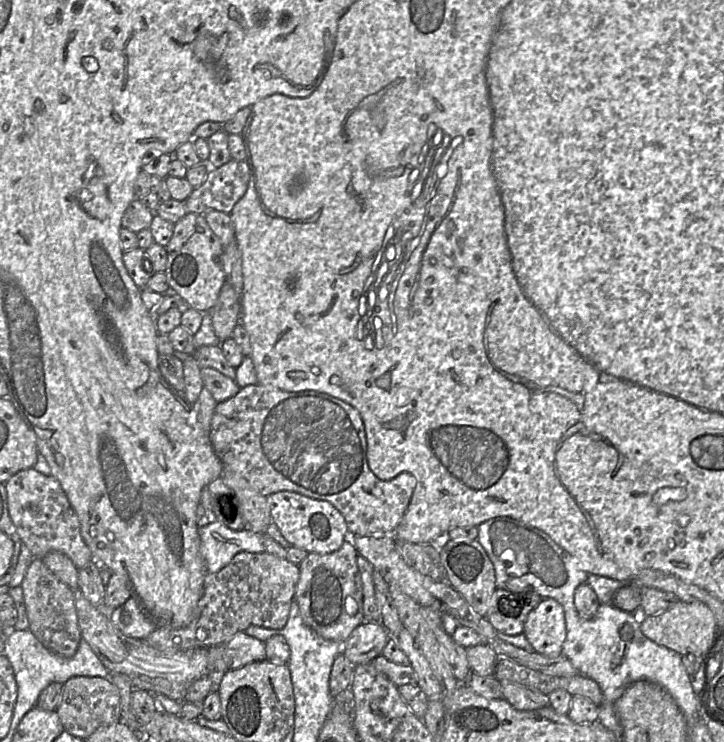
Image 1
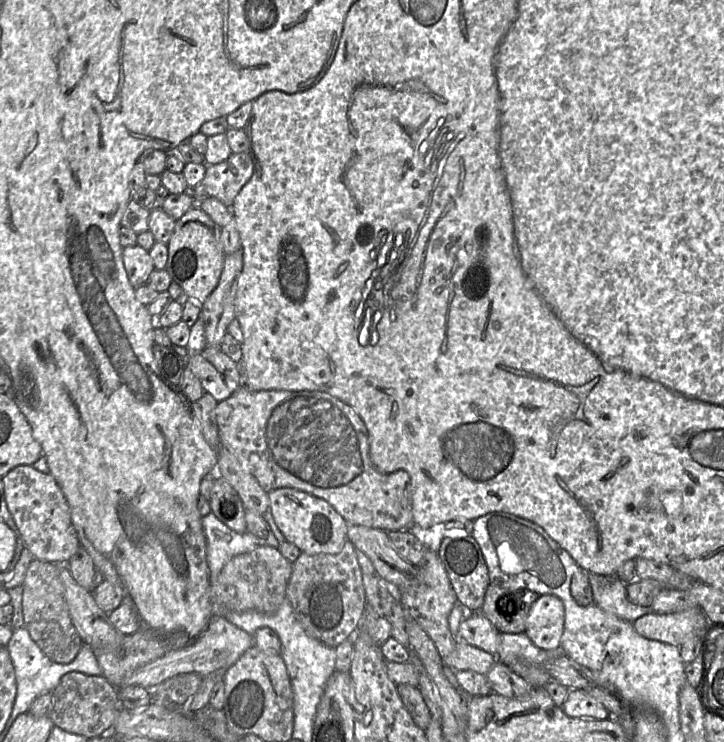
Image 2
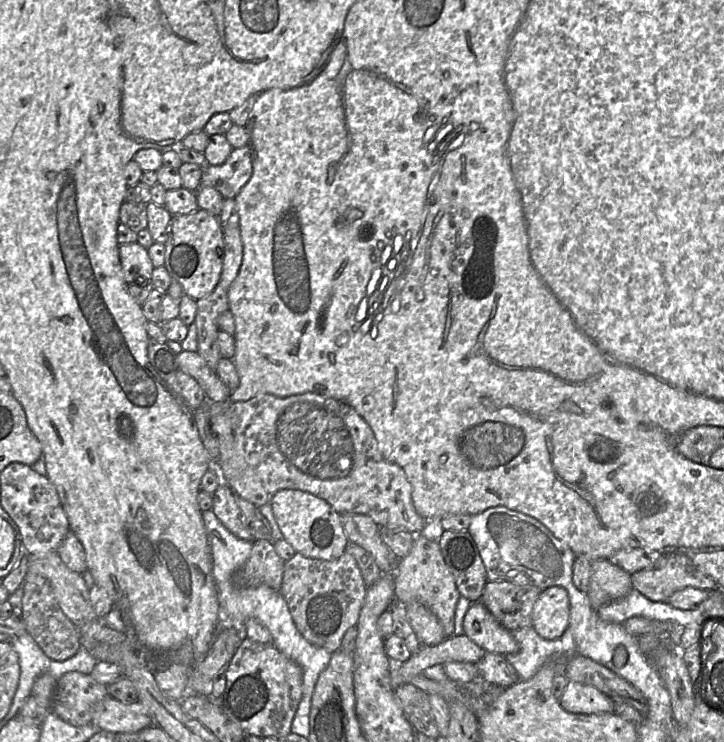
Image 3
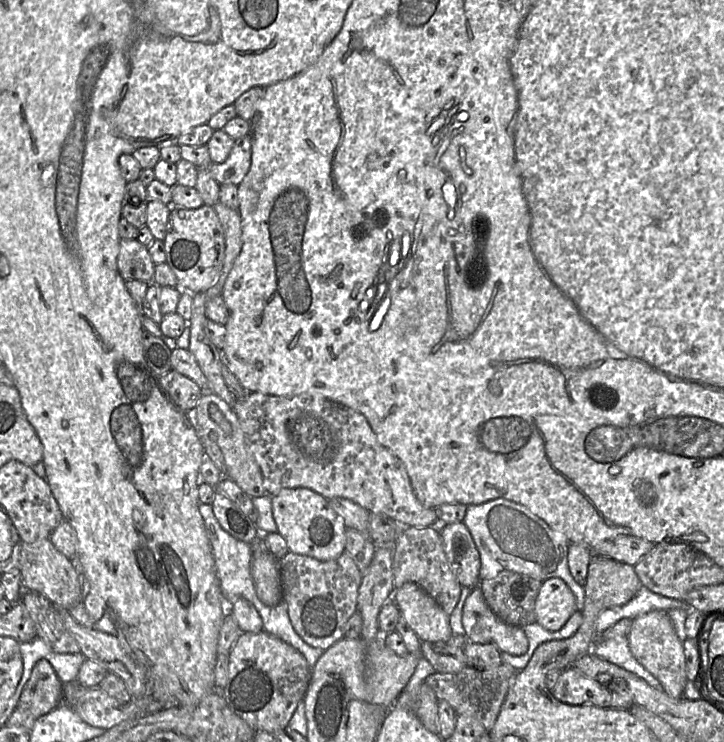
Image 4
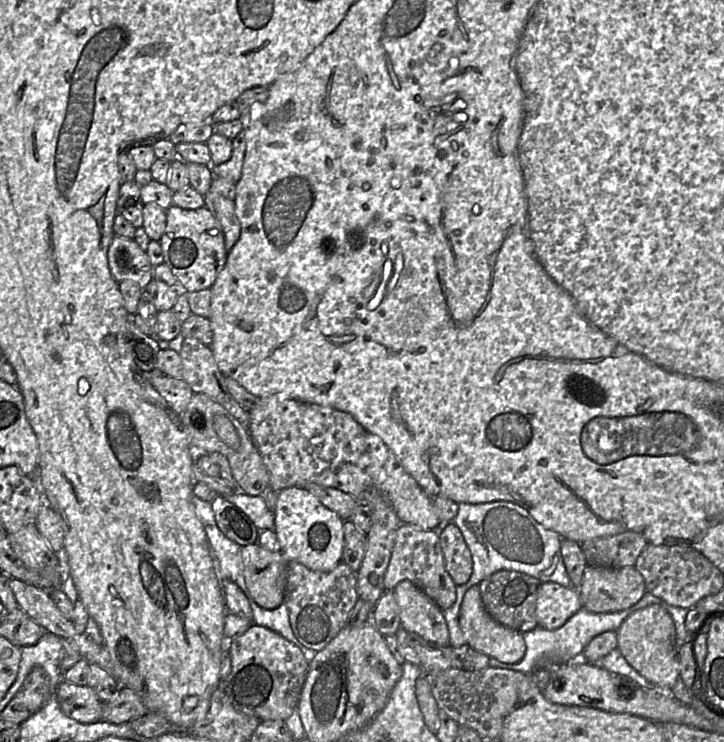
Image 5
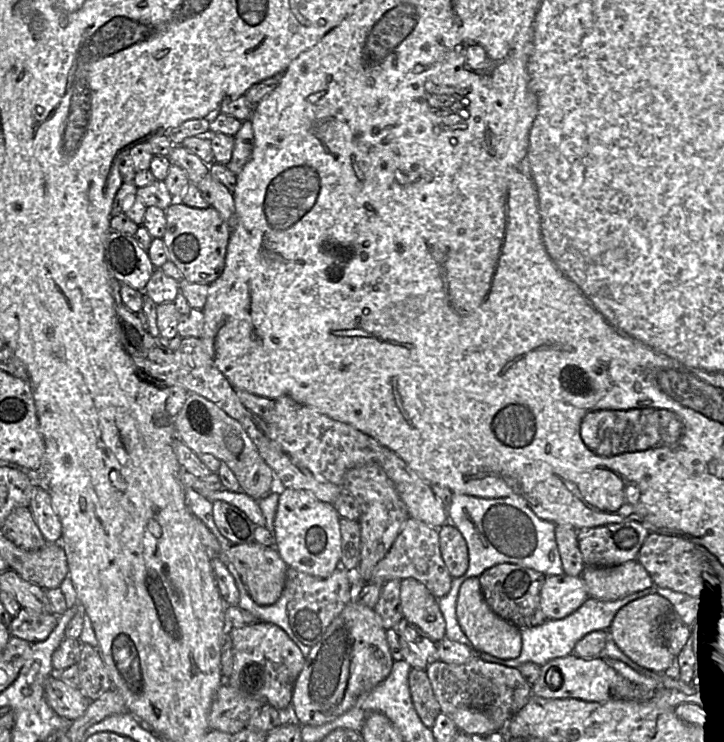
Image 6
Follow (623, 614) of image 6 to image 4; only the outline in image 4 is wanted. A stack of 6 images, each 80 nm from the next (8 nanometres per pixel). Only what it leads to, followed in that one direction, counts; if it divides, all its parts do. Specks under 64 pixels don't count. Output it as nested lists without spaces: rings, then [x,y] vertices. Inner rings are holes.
[[[651,611],[634,618],[627,640],[634,659],[658,680],[663,691],[673,699],[684,699],[683,693],[688,680],[683,643],[676,636],[667,613]]]

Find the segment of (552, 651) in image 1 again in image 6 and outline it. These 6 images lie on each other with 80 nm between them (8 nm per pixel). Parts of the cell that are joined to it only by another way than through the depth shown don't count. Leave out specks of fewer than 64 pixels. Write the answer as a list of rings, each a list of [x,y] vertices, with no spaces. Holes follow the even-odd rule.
[[[547,576],[540,592],[540,607],[547,620],[563,619],[589,598],[580,576]]]

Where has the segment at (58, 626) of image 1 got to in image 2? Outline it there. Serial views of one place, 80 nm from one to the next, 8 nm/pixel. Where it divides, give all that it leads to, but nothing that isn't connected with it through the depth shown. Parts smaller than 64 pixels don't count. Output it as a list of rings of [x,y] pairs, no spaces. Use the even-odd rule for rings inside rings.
[[[33,559],[25,573],[21,584],[22,587],[22,613],[24,628],[29,632],[32,640],[37,644],[40,650],[53,662],[58,664],[67,664],[71,662],[78,654],[82,639],[74,627],[68,605],[65,600],[64,586],[60,579],[59,567],[62,564],[54,564],[38,559]]]

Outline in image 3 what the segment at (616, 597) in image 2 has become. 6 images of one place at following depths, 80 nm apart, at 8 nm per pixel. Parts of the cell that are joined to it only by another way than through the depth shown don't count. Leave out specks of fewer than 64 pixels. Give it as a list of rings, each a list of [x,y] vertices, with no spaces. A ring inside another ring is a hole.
[[[634,589],[624,598],[602,606],[597,613],[603,621],[618,624],[640,617],[687,626],[698,624],[704,617],[699,611],[680,610],[666,602],[653,602]]]

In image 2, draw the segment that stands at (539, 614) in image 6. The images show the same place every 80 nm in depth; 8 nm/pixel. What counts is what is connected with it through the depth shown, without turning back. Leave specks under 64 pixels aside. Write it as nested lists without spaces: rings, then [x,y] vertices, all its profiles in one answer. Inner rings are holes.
[[[490,583],[480,612],[499,633],[523,633],[531,605],[538,596],[527,589],[509,590]]]

